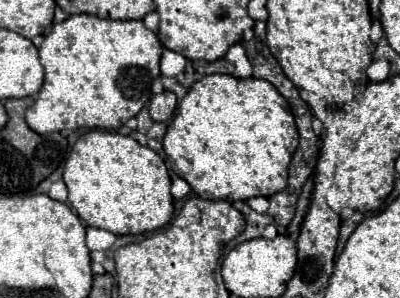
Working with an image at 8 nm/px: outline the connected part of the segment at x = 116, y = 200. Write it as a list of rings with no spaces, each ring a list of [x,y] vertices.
[[[89,130],[83,136],[78,138],[72,148],[72,151],[66,160],[63,167],[63,180],[70,190],[70,198],[68,198],[68,204],[76,210],[76,214],[88,224],[88,226],[98,226],[98,228],[104,228],[104,230],[110,230],[115,235],[140,235],[149,234],[158,230],[164,226],[168,220],[171,220],[174,212],[174,199],[171,194],[172,180],[169,176],[169,171],[164,161],[148,146],[140,146],[134,138],[130,136],[122,136],[122,134],[116,134],[116,132],[106,132],[106,130]]]

